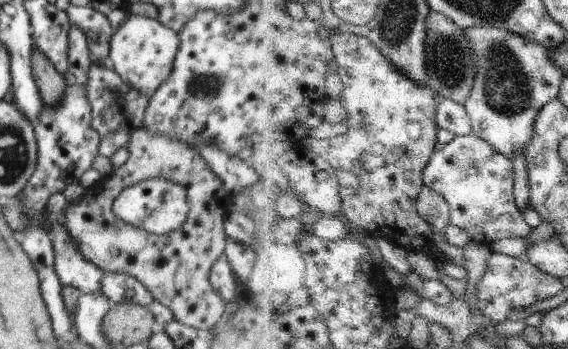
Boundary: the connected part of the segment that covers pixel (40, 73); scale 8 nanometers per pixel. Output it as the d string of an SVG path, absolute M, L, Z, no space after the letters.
M32 43L30 67L44 105L56 107L56 103L64 97L66 81L62 74L56 71L56 67L34 47L34 43Z

